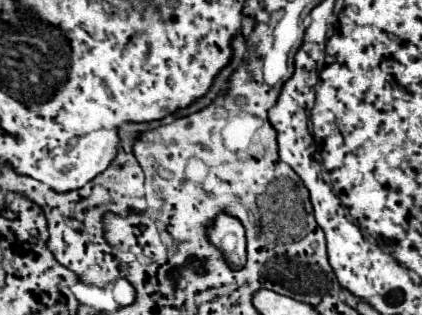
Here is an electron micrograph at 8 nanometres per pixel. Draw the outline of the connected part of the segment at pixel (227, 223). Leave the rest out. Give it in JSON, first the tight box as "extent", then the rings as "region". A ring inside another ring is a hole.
{"extent":[208,214,244,268],"region":[[[220,214],[216,222],[208,228],[210,242],[222,250],[222,254],[228,258],[228,264],[232,268],[244,266],[244,228],[236,218],[228,218],[226,214]]]}

